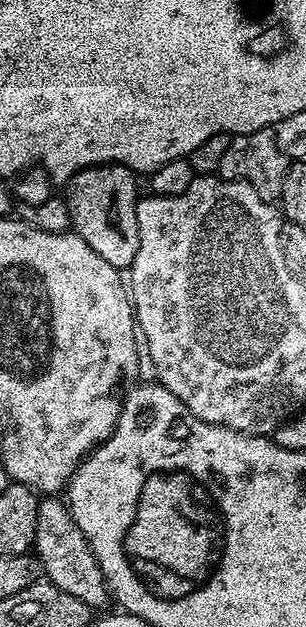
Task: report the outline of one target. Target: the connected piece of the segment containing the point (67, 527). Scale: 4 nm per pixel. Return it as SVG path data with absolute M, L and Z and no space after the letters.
M44 496L37 504L36 531L33 538L33 551L41 560L42 572L46 580L55 584L65 593L76 597L90 607L90 610L98 611L109 601L109 584L99 569L98 561L90 549L89 542L83 537L79 525L69 511L68 504L58 496Z

